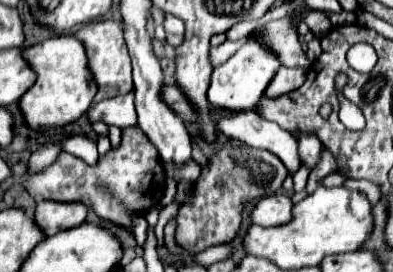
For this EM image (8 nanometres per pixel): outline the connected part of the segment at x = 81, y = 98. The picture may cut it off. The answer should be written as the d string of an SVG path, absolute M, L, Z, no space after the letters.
M62 35L54 39L46 39L40 45L26 47L24 55L32 69L38 73L36 85L24 93L20 99L20 109L30 129L52 129L82 117L96 93L96 81L92 79L88 57L82 41L72 35Z

